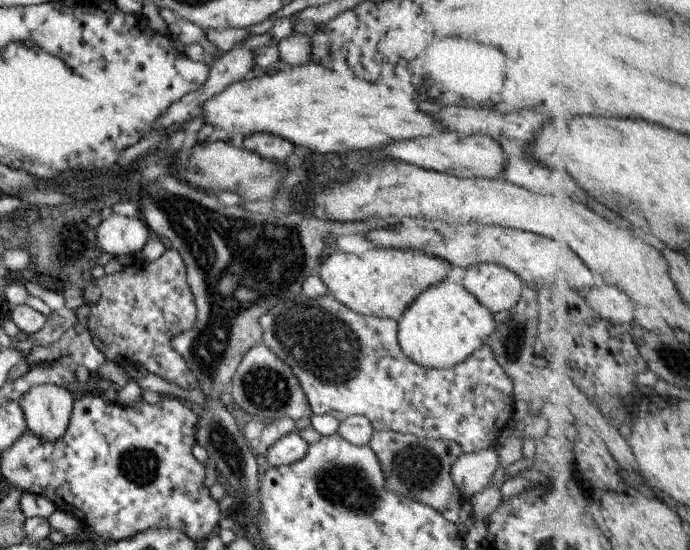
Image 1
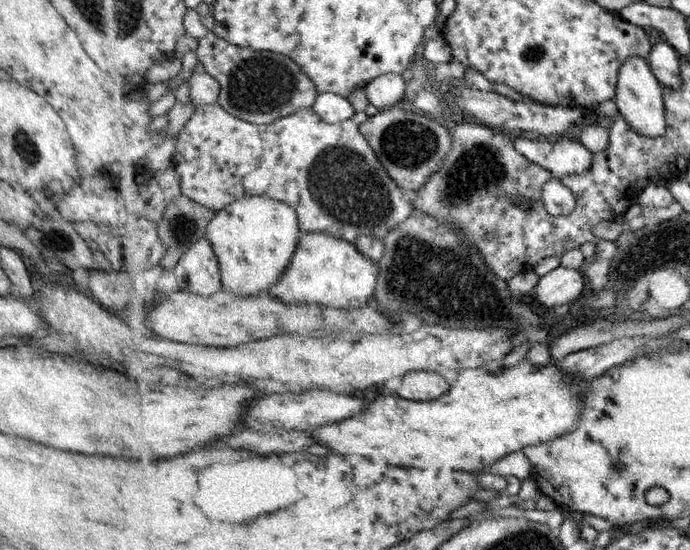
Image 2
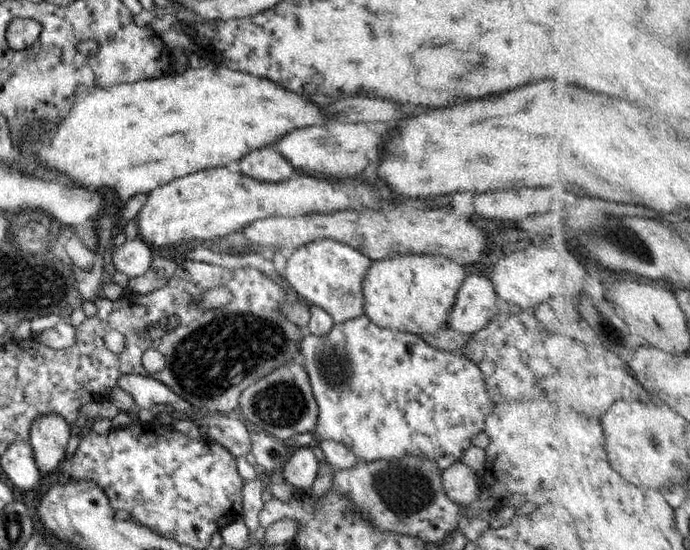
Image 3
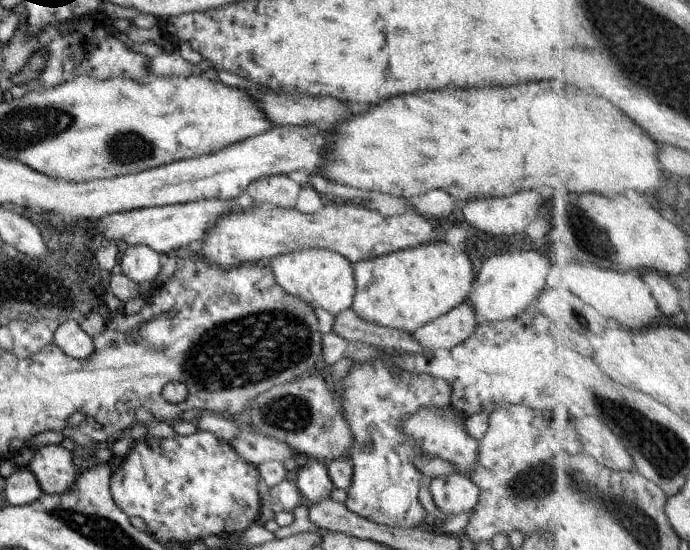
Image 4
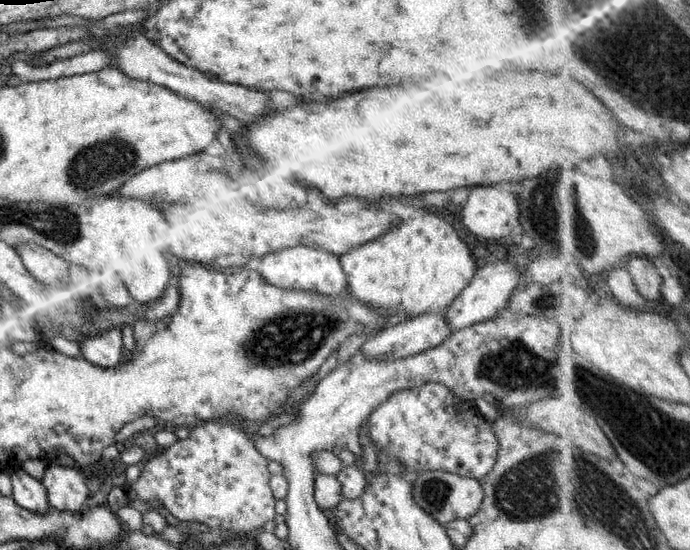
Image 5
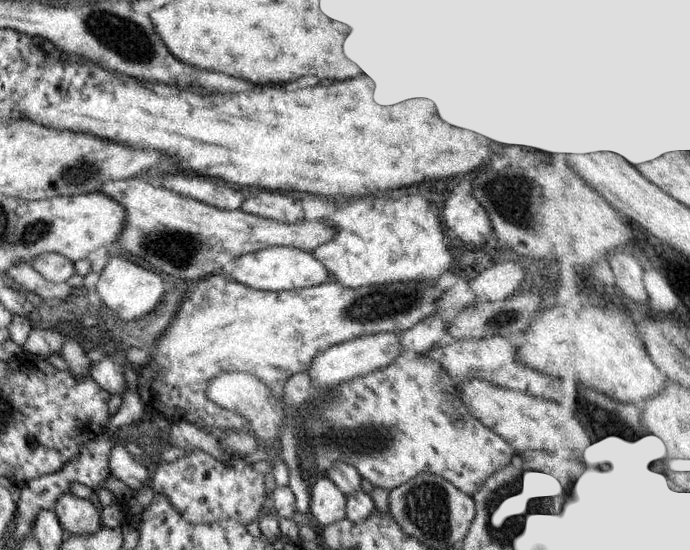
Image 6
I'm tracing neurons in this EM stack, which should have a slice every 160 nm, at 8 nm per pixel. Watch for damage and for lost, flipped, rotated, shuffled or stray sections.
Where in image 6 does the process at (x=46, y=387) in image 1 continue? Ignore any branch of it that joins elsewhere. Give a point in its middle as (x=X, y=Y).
(x=77, y=515)

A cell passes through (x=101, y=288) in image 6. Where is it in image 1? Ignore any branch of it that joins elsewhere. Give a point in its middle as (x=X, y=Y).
(x=119, y=237)

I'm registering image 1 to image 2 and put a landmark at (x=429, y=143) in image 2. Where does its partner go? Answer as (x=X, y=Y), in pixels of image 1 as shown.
(x=254, y=397)

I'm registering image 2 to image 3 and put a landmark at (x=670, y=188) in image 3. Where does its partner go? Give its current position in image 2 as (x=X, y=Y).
(x=32, y=381)

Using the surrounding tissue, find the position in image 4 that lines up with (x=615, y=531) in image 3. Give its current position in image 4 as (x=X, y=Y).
(x=617, y=529)

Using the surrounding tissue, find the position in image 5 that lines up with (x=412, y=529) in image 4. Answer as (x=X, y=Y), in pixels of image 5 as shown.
(x=418, y=526)

